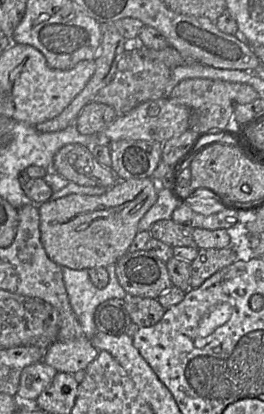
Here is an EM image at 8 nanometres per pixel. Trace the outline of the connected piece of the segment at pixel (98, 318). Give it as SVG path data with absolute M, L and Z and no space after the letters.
M110 299L101 303L94 314L97 331L109 335L124 334L132 320L125 307L124 299Z

